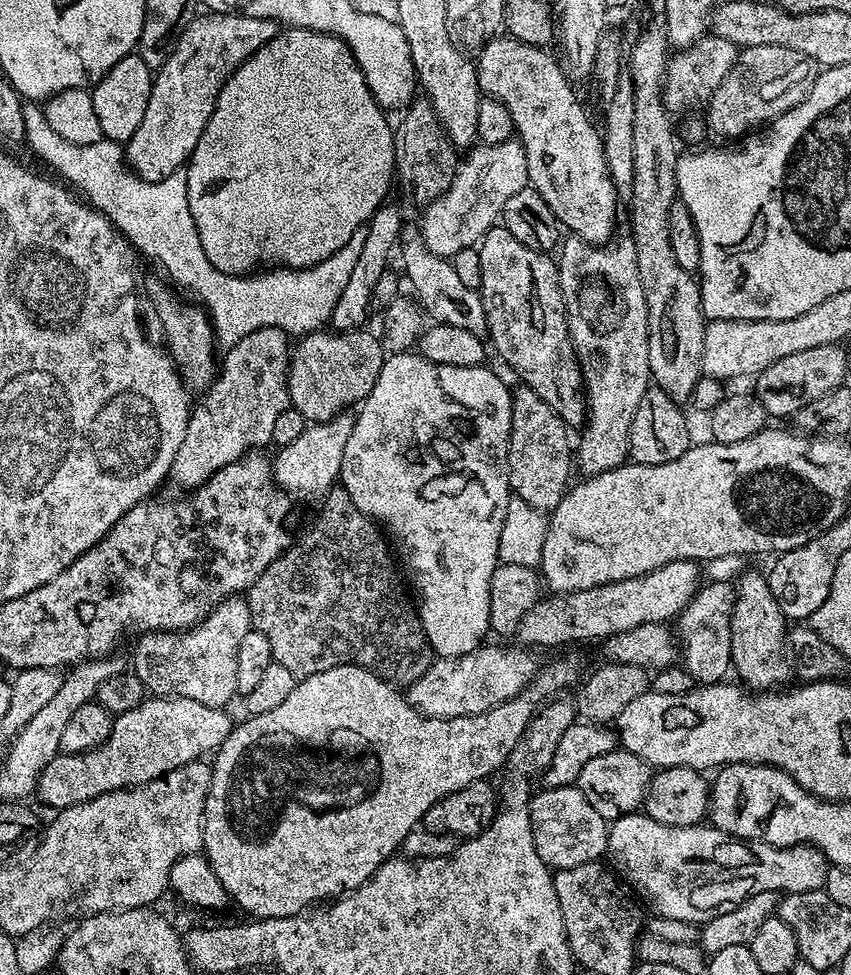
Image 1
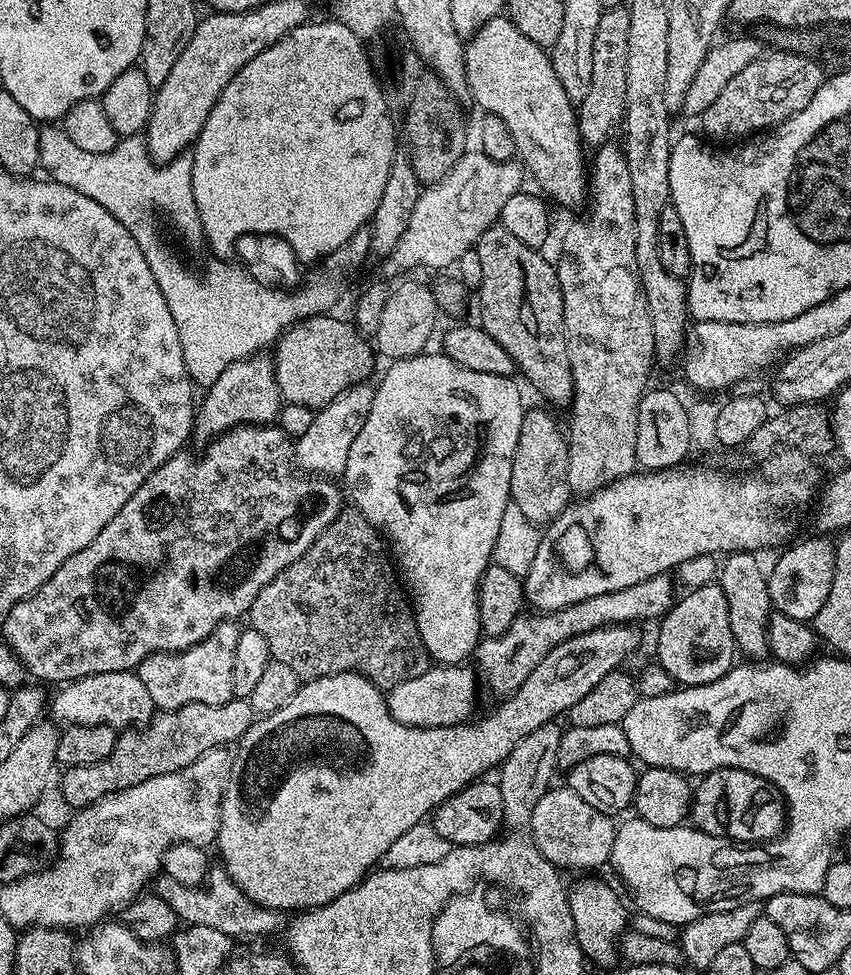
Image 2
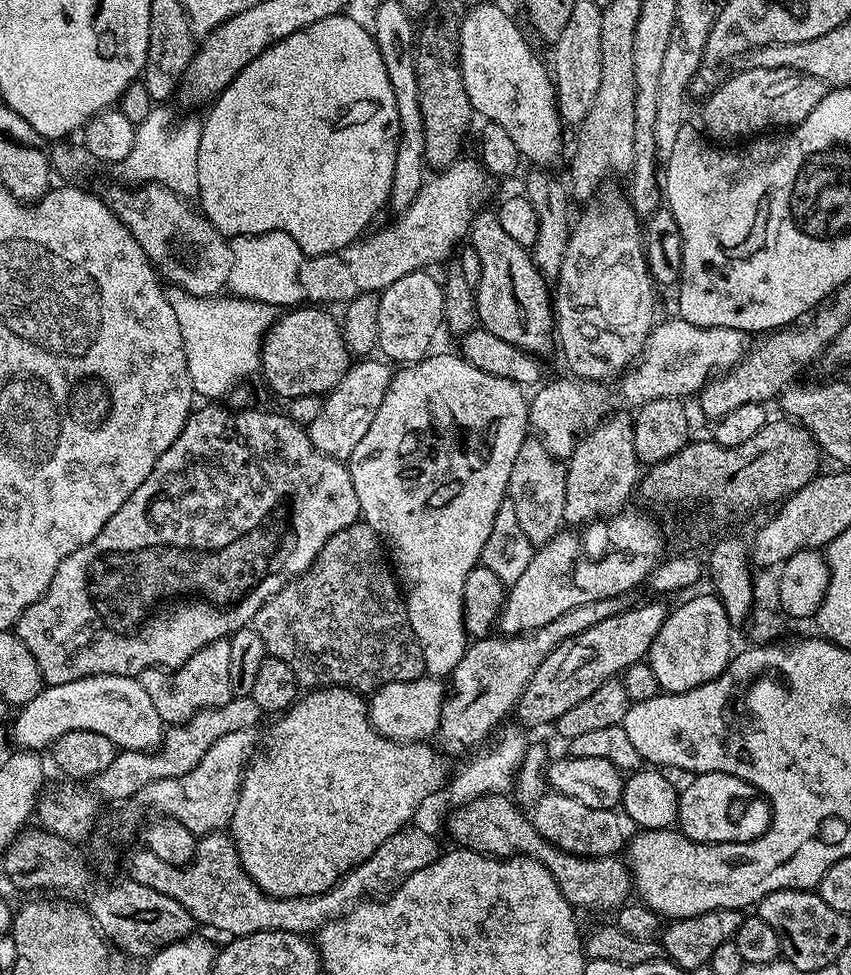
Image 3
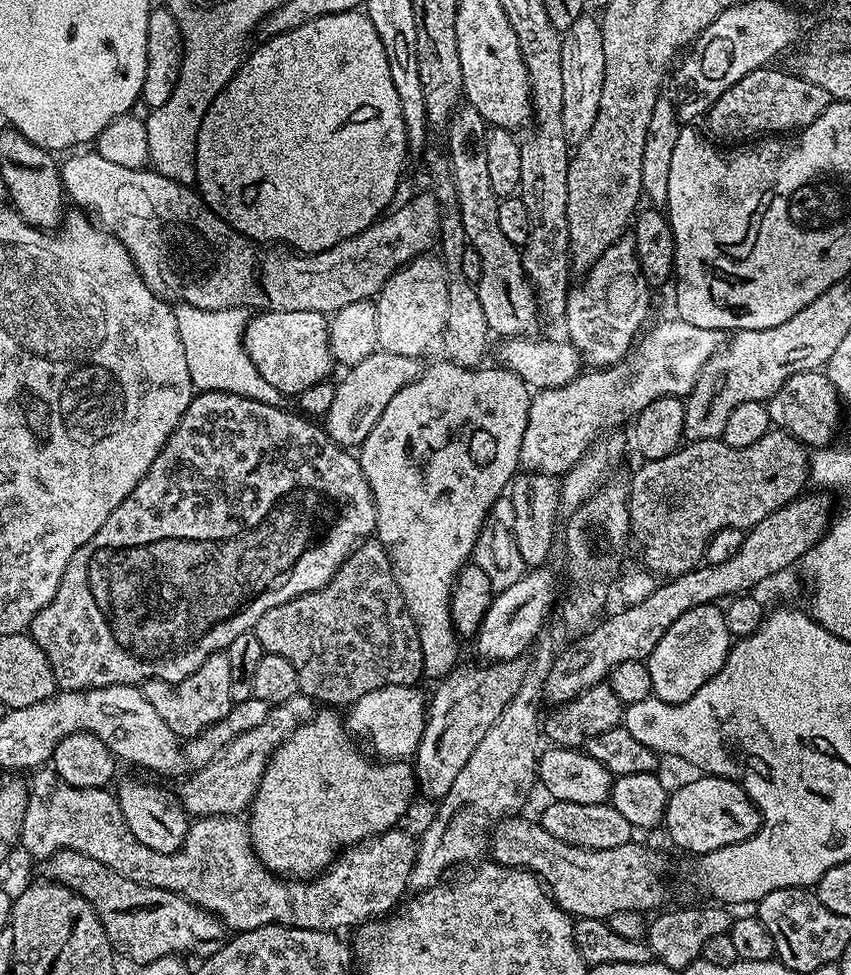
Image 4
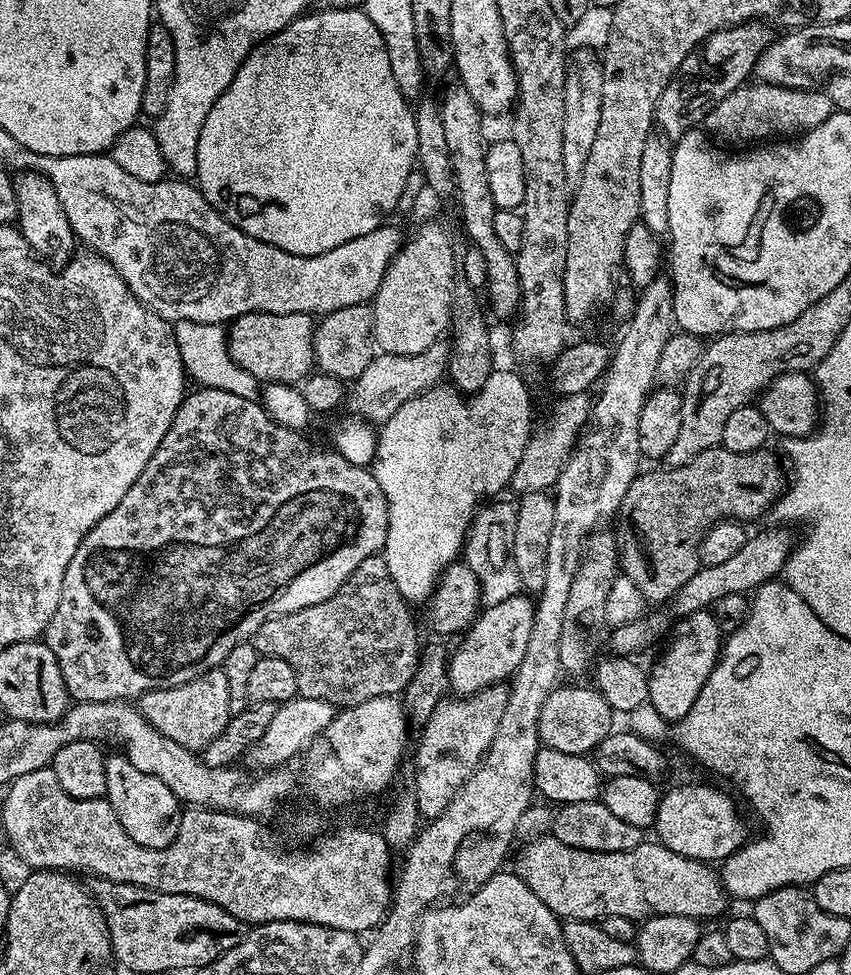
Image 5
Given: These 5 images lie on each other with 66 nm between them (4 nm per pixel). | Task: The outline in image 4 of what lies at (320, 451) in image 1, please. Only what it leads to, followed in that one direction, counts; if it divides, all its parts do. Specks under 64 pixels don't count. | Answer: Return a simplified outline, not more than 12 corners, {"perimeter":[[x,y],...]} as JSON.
{"perimeter":[[378,350],[351,365],[322,427],[355,449],[382,410],[422,371]]}

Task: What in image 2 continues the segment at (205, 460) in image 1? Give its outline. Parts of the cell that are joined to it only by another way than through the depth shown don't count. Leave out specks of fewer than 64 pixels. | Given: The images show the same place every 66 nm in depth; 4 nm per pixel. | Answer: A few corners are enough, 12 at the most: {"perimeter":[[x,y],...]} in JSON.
{"perimeter":[[247,356],[207,385],[204,442],[279,417],[276,361]]}

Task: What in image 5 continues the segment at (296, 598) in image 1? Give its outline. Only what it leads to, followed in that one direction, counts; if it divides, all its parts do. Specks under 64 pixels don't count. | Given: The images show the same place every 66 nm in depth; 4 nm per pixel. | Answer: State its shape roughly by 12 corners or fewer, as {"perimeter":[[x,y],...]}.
{"perimeter":[[383,555],[262,622],[260,656],[340,708],[396,696],[422,643]]}

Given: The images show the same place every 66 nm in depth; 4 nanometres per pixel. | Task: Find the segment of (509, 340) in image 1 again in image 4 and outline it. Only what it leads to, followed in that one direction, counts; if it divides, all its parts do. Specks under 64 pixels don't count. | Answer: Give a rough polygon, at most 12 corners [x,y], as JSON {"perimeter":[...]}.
{"perimeter":[[457,108],[447,155],[489,333],[542,320],[521,249],[498,226],[482,114]]}

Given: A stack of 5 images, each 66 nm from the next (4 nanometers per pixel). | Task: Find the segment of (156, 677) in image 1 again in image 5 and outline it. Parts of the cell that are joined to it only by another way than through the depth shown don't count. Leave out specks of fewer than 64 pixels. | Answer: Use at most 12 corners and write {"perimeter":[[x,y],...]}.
{"perimeter":[[223,667],[138,707],[178,746],[203,750],[234,715]]}

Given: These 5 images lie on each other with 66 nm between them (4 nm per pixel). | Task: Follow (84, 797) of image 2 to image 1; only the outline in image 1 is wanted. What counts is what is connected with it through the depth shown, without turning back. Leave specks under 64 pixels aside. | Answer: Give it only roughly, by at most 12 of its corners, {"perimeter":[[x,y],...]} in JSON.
{"perimeter":[[145,698],[110,738],[55,756],[35,795],[63,810],[215,753],[224,708]]}

